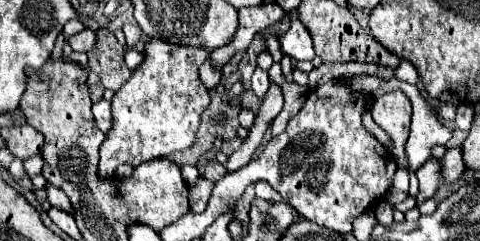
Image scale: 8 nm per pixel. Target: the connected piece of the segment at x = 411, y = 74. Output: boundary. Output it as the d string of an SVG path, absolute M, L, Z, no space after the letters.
M401 61L401 65L395 69L395 73L397 73L397 79L407 81L407 83L411 83L411 85L415 85L415 83L419 81L417 69L415 69L411 63L407 63L407 61Z

